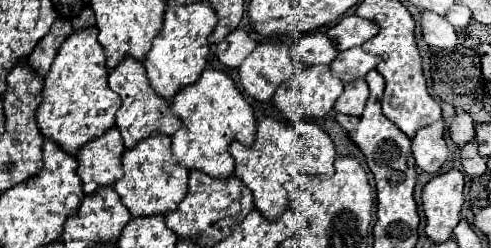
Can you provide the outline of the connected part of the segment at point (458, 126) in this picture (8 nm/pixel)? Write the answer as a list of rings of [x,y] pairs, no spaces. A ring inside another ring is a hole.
[[[457,112],[455,120],[449,126],[449,136],[459,146],[475,140],[475,122],[473,122],[473,118],[467,112]]]

